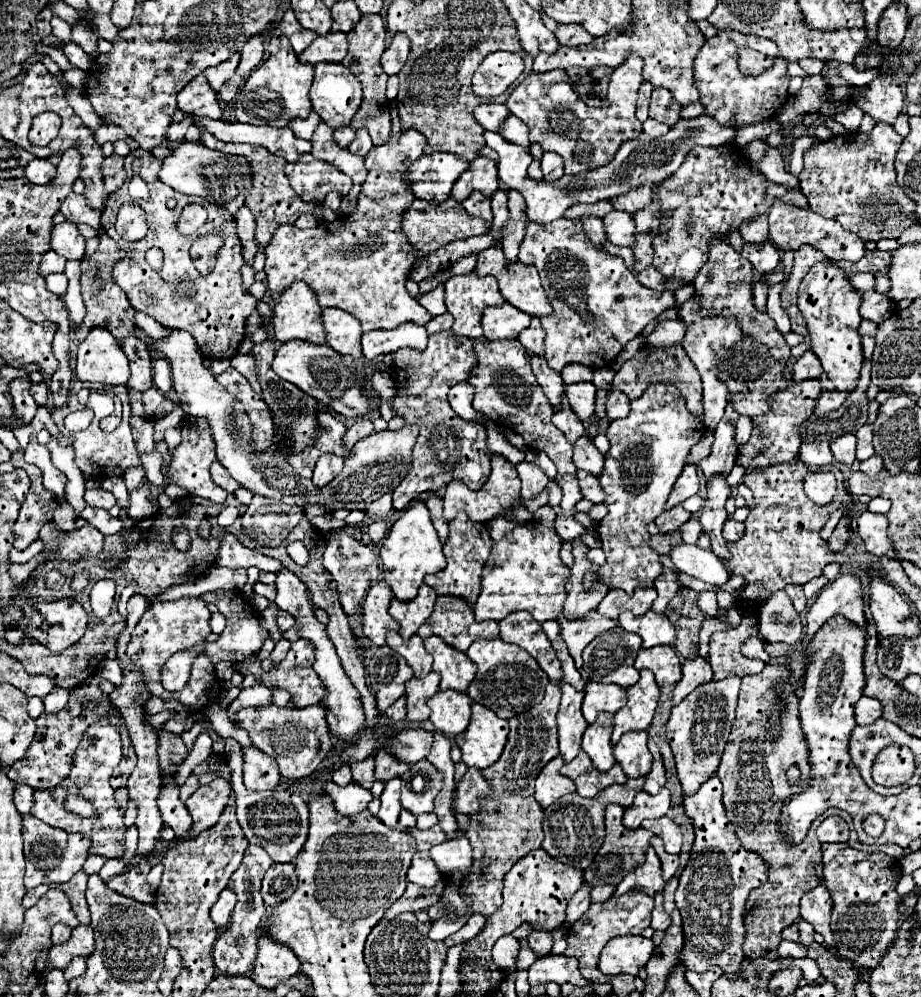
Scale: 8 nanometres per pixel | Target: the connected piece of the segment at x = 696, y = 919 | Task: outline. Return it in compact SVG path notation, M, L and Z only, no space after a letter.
M708 779L692 799L684 799L684 813L690 817L696 837L690 861L684 867L676 889L676 907L680 909L684 927L684 947L678 961L686 969L698 973L718 965L724 975L734 981L740 975L742 961L746 959L742 951L746 937L744 905L750 891L760 887L768 877L768 867L764 867L764 861L758 855L752 855L742 847L732 823L728 823L722 805L720 779Z

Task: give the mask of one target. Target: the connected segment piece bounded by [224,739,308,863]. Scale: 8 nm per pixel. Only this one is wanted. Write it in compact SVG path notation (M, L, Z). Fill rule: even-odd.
M226 739L228 763L232 767L232 783L234 783L234 797L236 797L236 817L244 829L244 835L250 843L260 845L274 863L292 863L294 857L306 843L308 837L308 805L302 801L300 795L290 791L248 791L243 783L242 747L234 739Z

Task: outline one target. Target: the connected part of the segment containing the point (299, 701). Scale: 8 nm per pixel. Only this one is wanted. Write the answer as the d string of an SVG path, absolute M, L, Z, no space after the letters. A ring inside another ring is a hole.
M298 639L296 643L292 643L286 659L284 659L276 669L272 669L272 671L268 671L268 673L262 671L258 657L248 657L246 661L242 661L242 663L236 665L236 667L238 667L238 671L240 671L242 675L248 675L248 673L260 675L262 681L264 681L264 685L278 685L280 689L290 691L294 707L308 707L308 705L320 703L320 699L324 697L324 687L320 685L320 677L316 675L314 669L310 669L310 667L312 667L312 659L314 659L312 645L306 643L306 639Z

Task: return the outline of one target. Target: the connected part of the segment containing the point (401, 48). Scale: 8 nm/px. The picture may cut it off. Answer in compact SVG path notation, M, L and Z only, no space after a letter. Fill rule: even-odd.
M396 35L388 49L382 53L382 69L386 75L398 75L410 53L410 43L406 35Z

